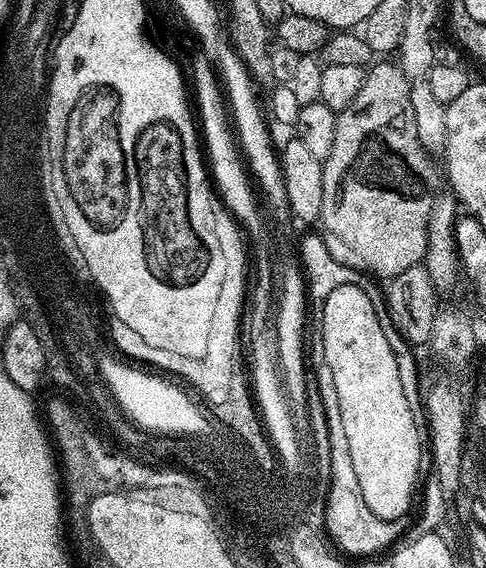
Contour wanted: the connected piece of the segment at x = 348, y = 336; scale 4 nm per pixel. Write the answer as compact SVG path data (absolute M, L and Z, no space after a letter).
M350 284L349 286L337 286L337 290L333 290L333 294L329 294L329 298L323 307L323 315L321 317L323 323L323 348L321 354L325 358L325 362L329 362L329 370L333 370L333 383L337 385L337 402L341 405L341 422L345 426L345 435L349 442L349 454L353 458L353 470L357 474L357 486L361 486L361 498L365 498L365 506L369 506L369 510L373 510L373 514L377 514L377 518L382 520L397 520L406 517L406 512L411 508L411 499L415 496L415 482L419 476L419 459L425 454L425 444L419 441L421 428L413 422L413 410L409 410L408 400L404 397L404 391L401 390L400 375L397 372L396 359L393 356L393 349L389 346L389 341L381 330L381 322L378 321L377 313L373 310L373 304L369 300L369 294L365 288L358 288Z

